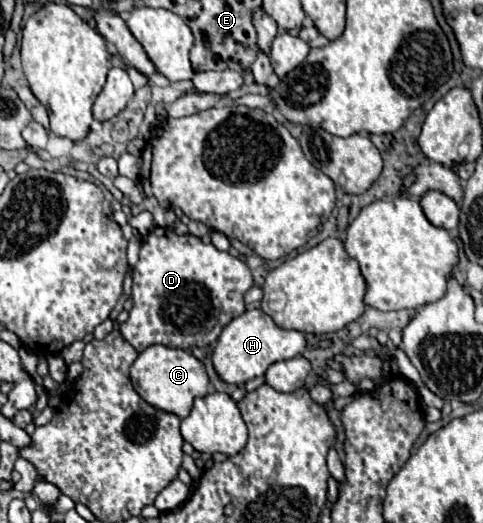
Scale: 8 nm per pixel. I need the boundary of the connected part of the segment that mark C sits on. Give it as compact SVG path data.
M152 345L138 355L130 369L132 381L138 387L138 395L150 405L174 413L178 417L186 417L192 409L194 397L204 397L208 393L208 373L200 359L196 359L190 351L172 349L166 345Z

